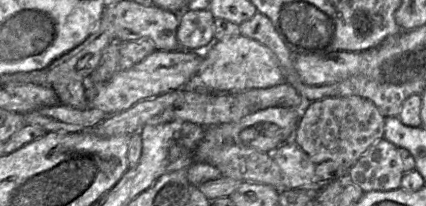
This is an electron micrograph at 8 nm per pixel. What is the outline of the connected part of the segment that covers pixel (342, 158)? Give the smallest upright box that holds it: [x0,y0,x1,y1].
[292,96,385,169]

